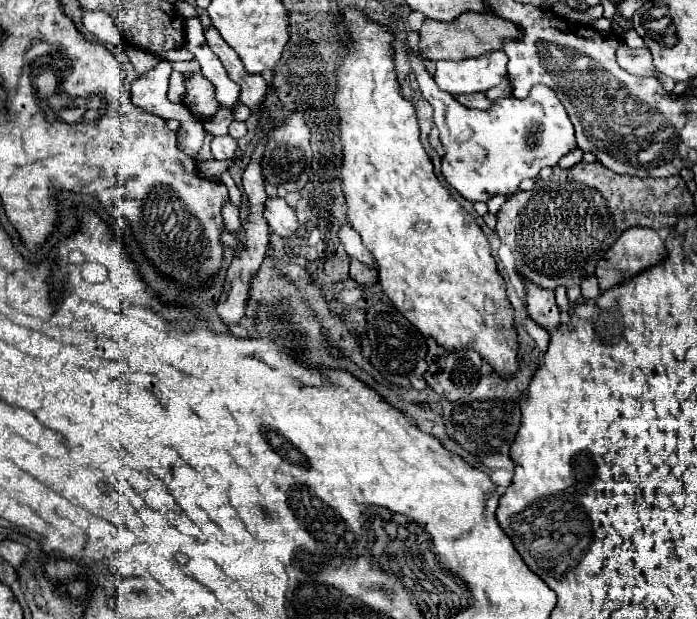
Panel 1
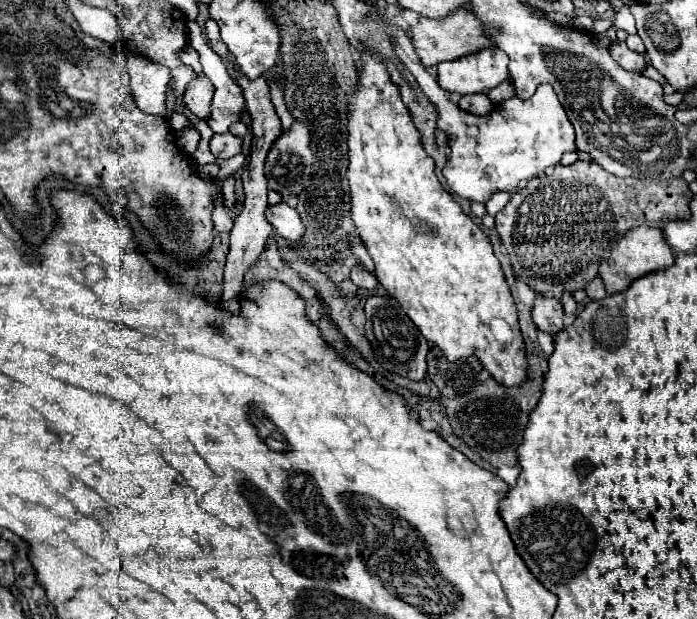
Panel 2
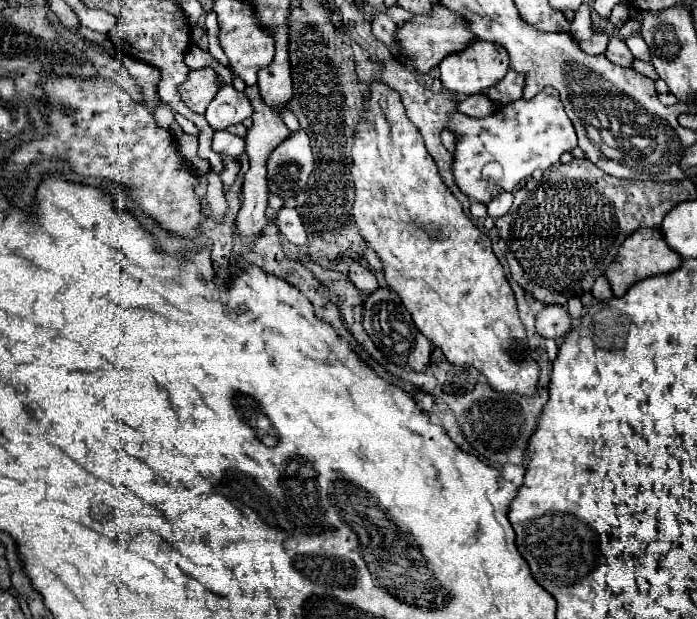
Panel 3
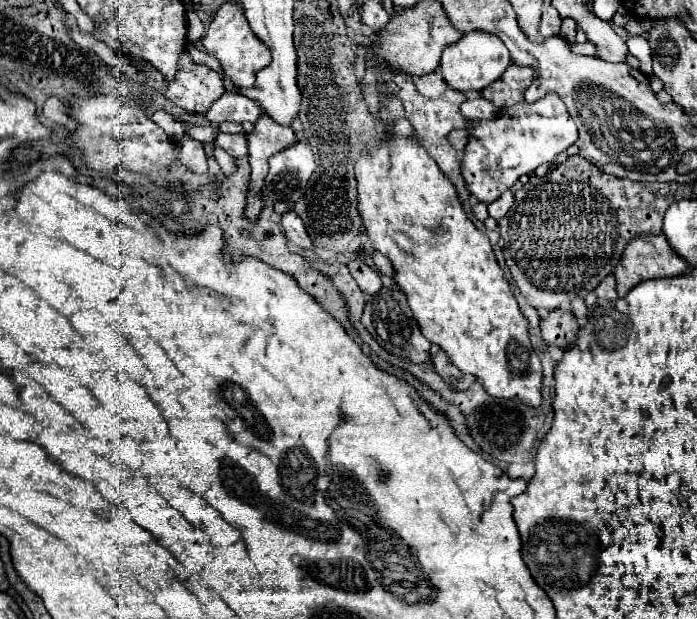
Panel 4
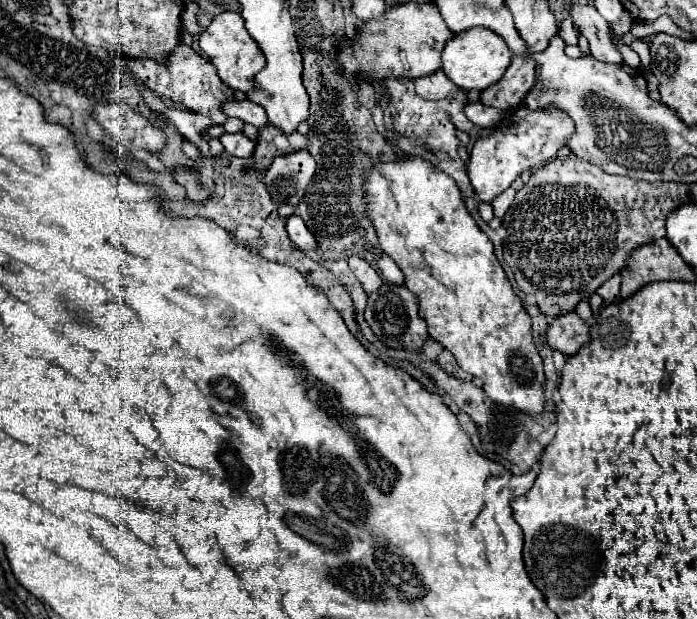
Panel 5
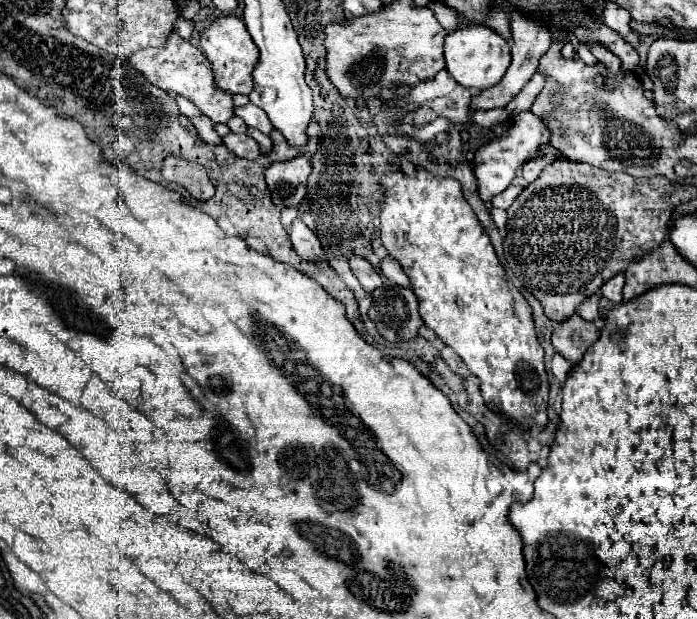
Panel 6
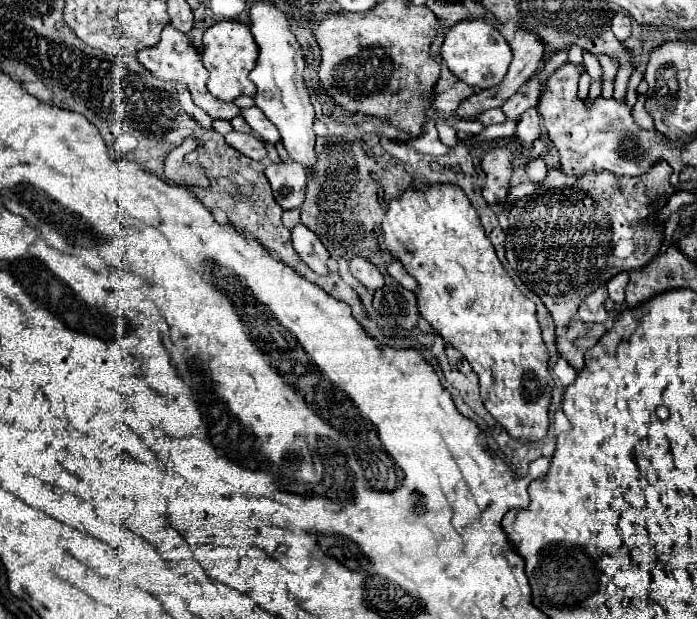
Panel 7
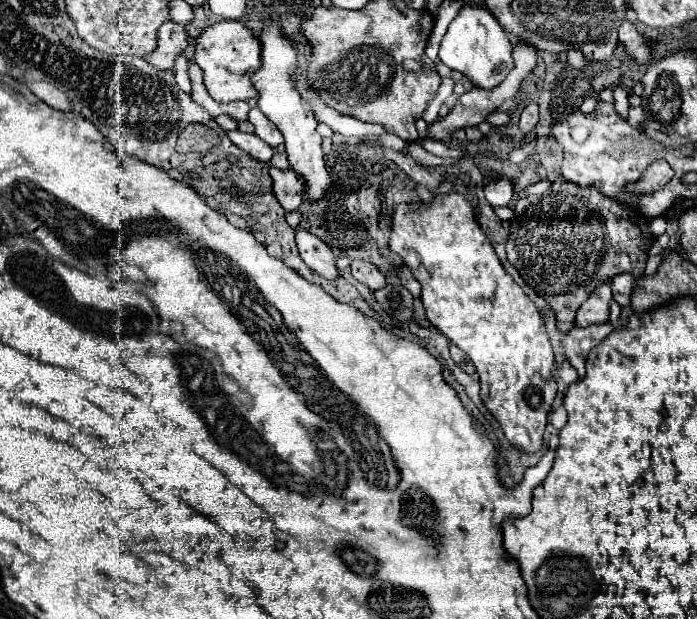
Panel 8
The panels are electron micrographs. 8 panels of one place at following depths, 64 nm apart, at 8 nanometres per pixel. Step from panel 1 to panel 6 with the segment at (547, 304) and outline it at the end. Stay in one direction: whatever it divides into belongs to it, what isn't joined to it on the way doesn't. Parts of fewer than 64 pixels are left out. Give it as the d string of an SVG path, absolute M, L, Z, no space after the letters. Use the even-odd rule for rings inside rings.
M576 314L560 324L552 334L552 346L560 352L572 366L576 366L582 354L598 340L600 328L594 322L586 322Z

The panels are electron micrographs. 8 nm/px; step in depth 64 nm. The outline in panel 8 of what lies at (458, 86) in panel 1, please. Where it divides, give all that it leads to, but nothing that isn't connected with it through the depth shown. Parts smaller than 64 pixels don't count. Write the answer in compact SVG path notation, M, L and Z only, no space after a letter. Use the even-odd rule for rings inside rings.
M466 2L460 8L458 16L450 22L448 32L440 42L440 60L448 68L462 72L476 86L488 90L498 86L514 66L512 44L508 34L502 30L502 26L490 14L490 10L478 2Z

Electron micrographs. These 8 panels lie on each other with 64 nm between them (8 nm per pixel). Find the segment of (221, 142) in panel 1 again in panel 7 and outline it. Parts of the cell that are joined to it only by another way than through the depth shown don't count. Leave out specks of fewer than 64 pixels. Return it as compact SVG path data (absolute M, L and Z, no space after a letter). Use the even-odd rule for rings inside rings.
M230 132L226 134L226 142L236 148L238 152L242 152L244 156L252 158L252 160L264 160L268 156L266 146L262 140L254 138L252 134L240 134L240 132Z

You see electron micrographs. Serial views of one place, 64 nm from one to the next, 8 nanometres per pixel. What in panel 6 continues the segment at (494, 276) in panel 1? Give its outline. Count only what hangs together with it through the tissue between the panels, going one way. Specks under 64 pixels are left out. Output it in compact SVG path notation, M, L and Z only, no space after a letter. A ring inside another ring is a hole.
M416 168L414 176L402 172L384 174L382 186L386 188L380 212L382 244L412 280L412 290L418 296L424 324L464 360L474 376L480 378L480 390L490 410L496 414L508 414L508 418L518 422L518 426L546 428L550 380L544 370L544 350L536 338L532 306L508 280L488 234L462 196L460 182L454 178L438 178L422 168Z

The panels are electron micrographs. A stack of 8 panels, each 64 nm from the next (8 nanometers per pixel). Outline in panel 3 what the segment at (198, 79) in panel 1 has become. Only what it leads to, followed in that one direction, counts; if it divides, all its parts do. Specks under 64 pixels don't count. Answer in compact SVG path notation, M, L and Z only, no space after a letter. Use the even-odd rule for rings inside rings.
M192 70L188 74L188 80L178 86L178 94L182 94L184 104L196 114L206 112L206 106L214 100L216 92L218 76L214 70Z

